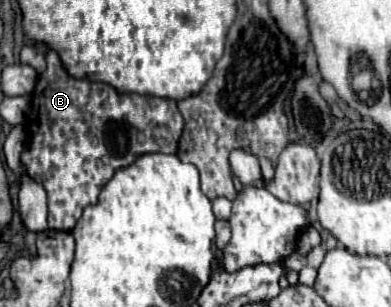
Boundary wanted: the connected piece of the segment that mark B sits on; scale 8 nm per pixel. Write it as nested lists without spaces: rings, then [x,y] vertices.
[[[48,51],[46,71],[38,77],[32,95],[36,113],[28,145],[20,155],[24,175],[40,183],[48,193],[48,227],[72,231],[86,205],[98,201],[98,193],[112,175],[132,165],[144,153],[176,153],[184,127],[172,99],[138,93],[118,93],[106,83],[70,77],[58,55]]]

